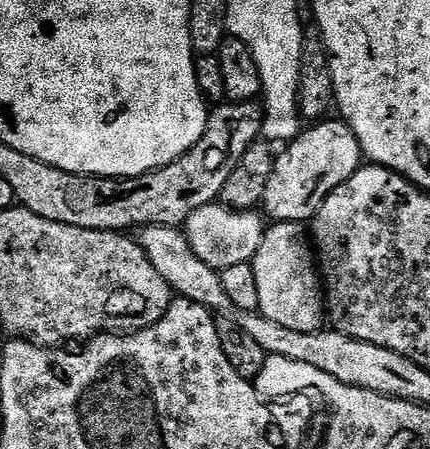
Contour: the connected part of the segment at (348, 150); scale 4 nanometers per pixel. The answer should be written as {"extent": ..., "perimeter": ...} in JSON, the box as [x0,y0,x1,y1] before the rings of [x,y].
{"extent":[262,119,363,222],"perimeter":[[[341,119],[324,120],[311,123],[307,132],[306,129],[299,131],[288,146],[283,147],[286,149],[275,155],[274,169],[262,199],[267,217],[274,216],[270,218],[278,222],[290,222],[306,215],[313,218],[331,190],[348,182],[348,178],[363,167],[362,147],[354,131]]]}

